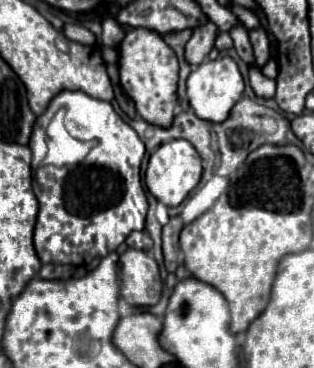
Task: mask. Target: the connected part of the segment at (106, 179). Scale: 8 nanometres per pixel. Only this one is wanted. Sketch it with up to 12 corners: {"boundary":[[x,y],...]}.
{"boundary":[[63,90],[101,164],[33,160],[41,264],[89,266],[145,228],[145,144],[113,106]]}

